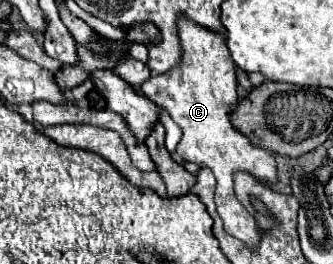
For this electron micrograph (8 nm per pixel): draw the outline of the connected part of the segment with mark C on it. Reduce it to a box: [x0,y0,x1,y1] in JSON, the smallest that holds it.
[142,18,278,248]

